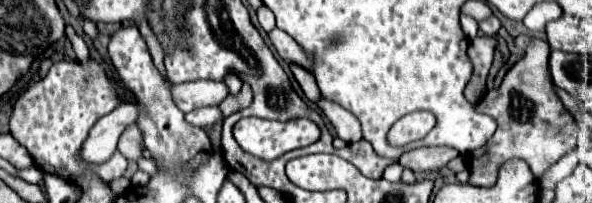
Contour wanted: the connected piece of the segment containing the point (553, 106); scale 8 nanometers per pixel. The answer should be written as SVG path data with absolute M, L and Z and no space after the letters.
M518 36L518 46L524 48L524 58L508 70L500 88L490 90L476 104L480 112L496 118L498 130L480 150L474 150L470 154L468 164L474 186L494 186L498 180L500 166L514 158L524 160L530 166L534 178L542 178L542 174L552 164L556 164L570 148L576 146L576 128L564 128L572 126L574 118L568 114L558 94L554 92L554 84L548 74L548 42L540 38Z

